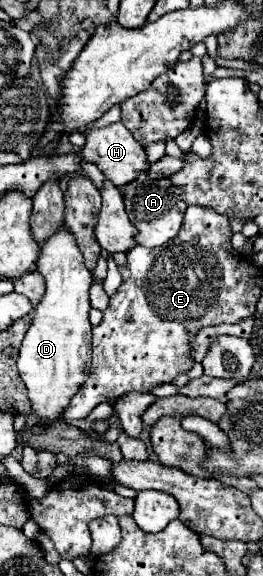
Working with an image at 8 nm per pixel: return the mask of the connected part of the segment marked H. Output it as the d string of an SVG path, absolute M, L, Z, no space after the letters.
M111 124L107 128L99 128L99 130L85 130L85 138L87 144L83 146L81 154L85 156L87 162L93 162L105 178L111 180L111 184L115 184L117 188L123 188L125 184L133 182L137 178L139 172L147 172L149 170L149 162L147 162L147 154L141 148L141 144L137 144L137 140L133 138L133 134L121 124Z

